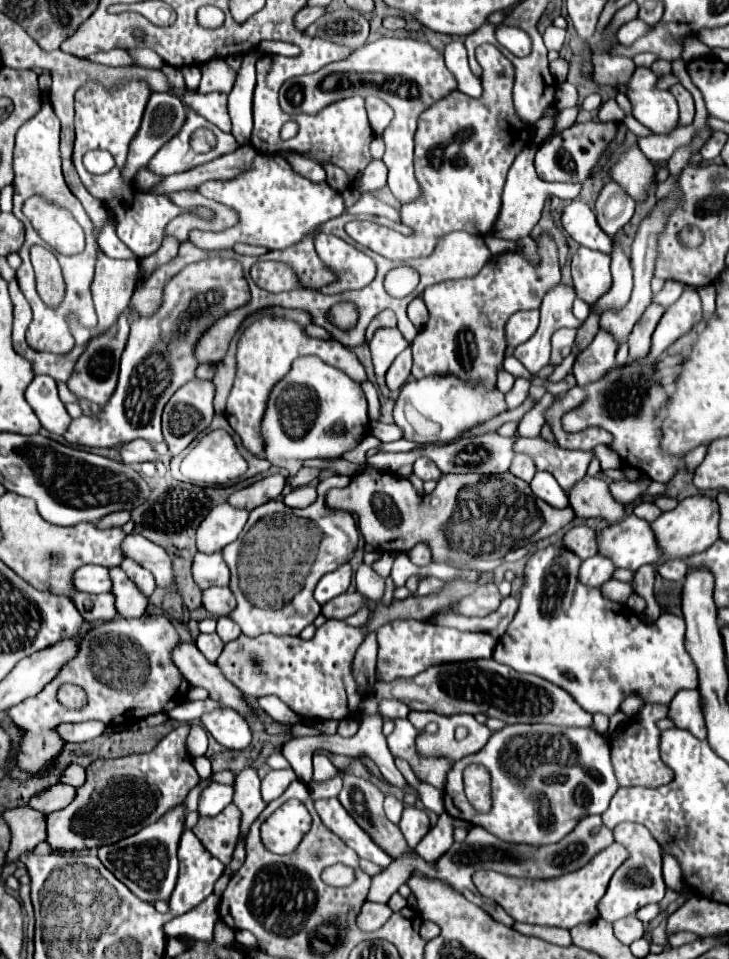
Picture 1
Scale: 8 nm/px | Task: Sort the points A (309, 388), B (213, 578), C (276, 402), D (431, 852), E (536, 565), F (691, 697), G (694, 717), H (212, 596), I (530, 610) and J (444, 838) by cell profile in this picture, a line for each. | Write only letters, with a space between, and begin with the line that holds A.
A C
B
D J
E I
F G
H

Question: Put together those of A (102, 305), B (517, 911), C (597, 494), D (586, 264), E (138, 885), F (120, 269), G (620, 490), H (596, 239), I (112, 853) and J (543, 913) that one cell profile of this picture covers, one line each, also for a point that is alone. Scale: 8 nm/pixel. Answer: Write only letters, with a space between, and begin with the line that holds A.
A F
B J
C
D
E I
G
H

